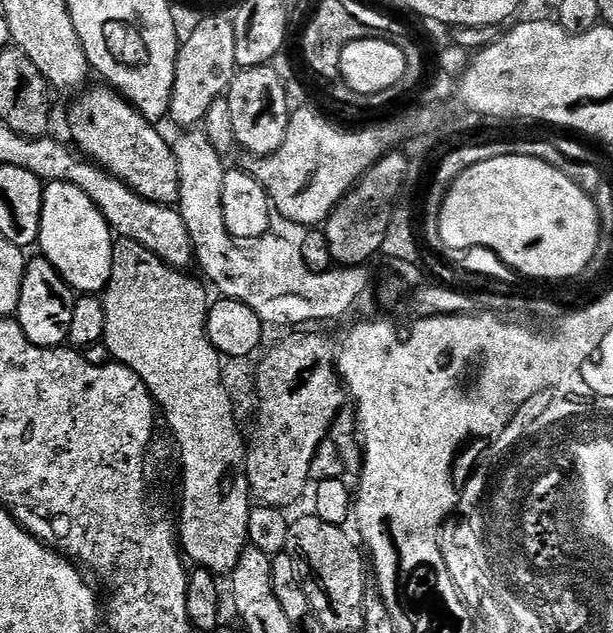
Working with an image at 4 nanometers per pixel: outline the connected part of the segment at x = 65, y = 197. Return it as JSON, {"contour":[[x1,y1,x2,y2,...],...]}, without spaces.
{"contour":[[51,181,45,185,40,252,78,294,97,295,108,285,113,266,114,240,114,230,109,228,97,204,82,189,66,181]]}

